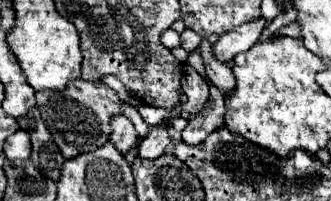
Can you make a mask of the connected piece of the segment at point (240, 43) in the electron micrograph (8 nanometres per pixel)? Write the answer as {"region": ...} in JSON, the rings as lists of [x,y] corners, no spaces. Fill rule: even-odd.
{"region":[[[264,19],[246,23],[236,27],[234,31],[228,31],[220,37],[218,43],[212,45],[212,55],[220,61],[220,63],[230,63],[238,53],[248,51],[260,37],[264,27]]]}

